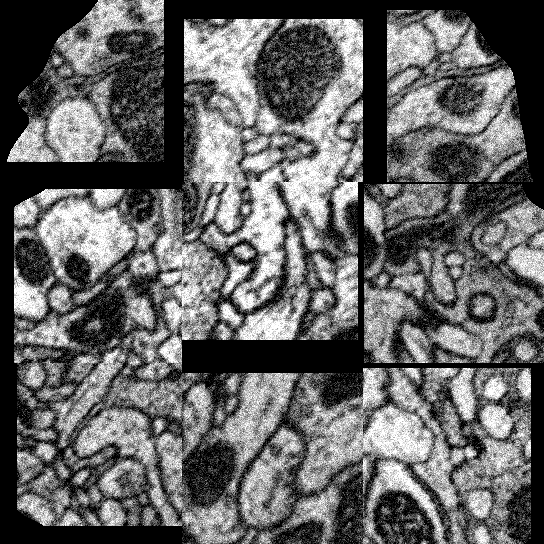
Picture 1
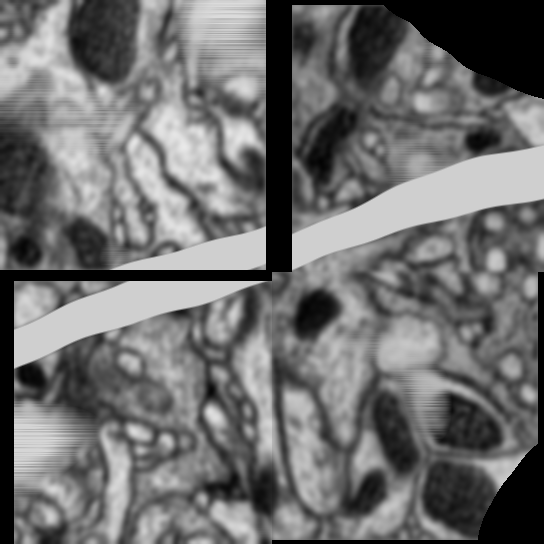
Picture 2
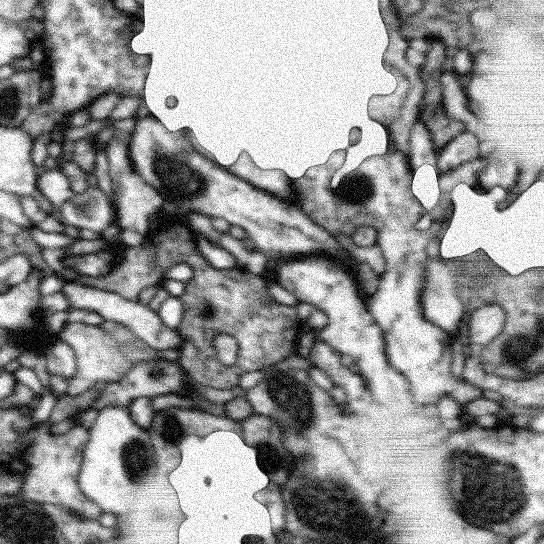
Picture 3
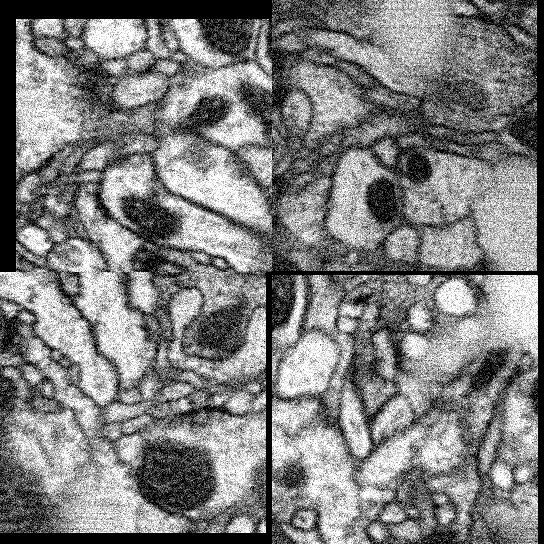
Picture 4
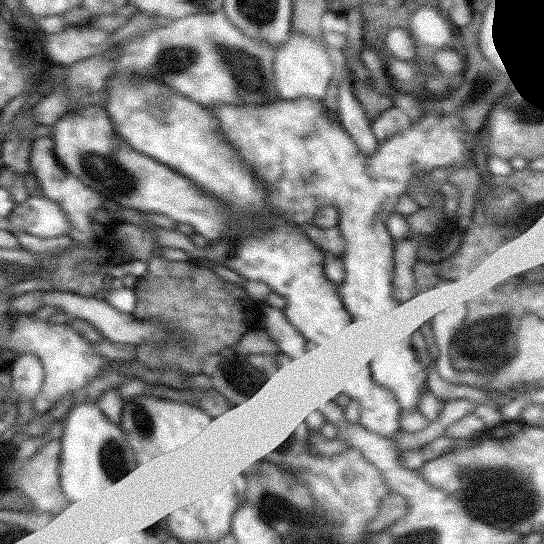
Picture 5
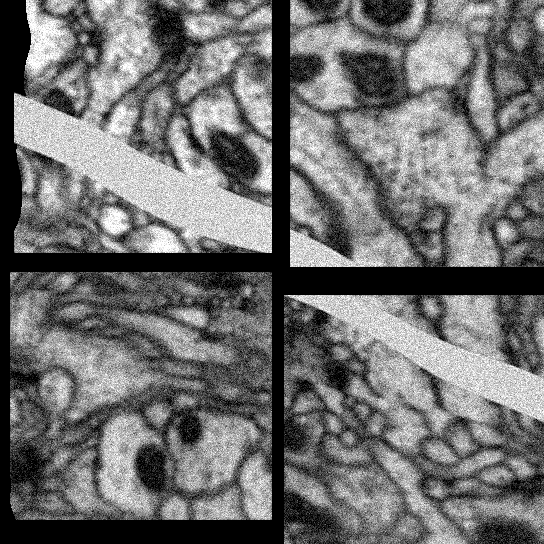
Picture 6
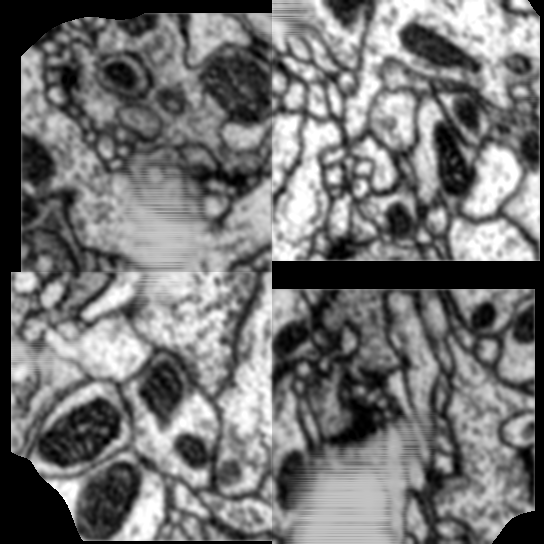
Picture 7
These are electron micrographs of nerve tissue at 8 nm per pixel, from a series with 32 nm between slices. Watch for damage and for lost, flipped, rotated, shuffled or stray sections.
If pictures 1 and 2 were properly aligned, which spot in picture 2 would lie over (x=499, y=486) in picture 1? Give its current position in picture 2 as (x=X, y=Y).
(x=518, y=343)

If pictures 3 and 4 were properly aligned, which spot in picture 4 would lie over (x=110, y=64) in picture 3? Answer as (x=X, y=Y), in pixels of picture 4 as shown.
(x=74, y=119)

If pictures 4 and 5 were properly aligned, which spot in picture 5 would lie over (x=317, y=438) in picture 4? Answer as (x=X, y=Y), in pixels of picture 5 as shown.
(x=324, y=139)

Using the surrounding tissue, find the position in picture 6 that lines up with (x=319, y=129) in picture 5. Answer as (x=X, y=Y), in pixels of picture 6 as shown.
(x=441, y=124)

